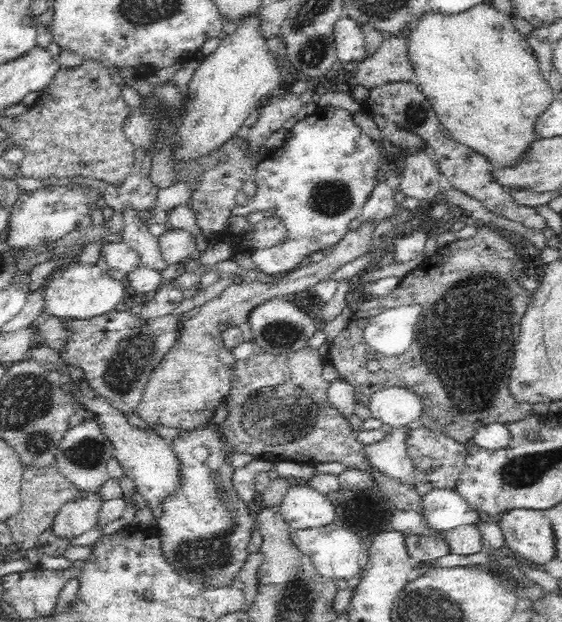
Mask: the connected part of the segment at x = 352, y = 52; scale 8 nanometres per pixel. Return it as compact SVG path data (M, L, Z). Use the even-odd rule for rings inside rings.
M349 16L341 18L334 24L332 30L336 59L339 62L355 62L360 63L368 54L363 38L363 31L356 20Z

